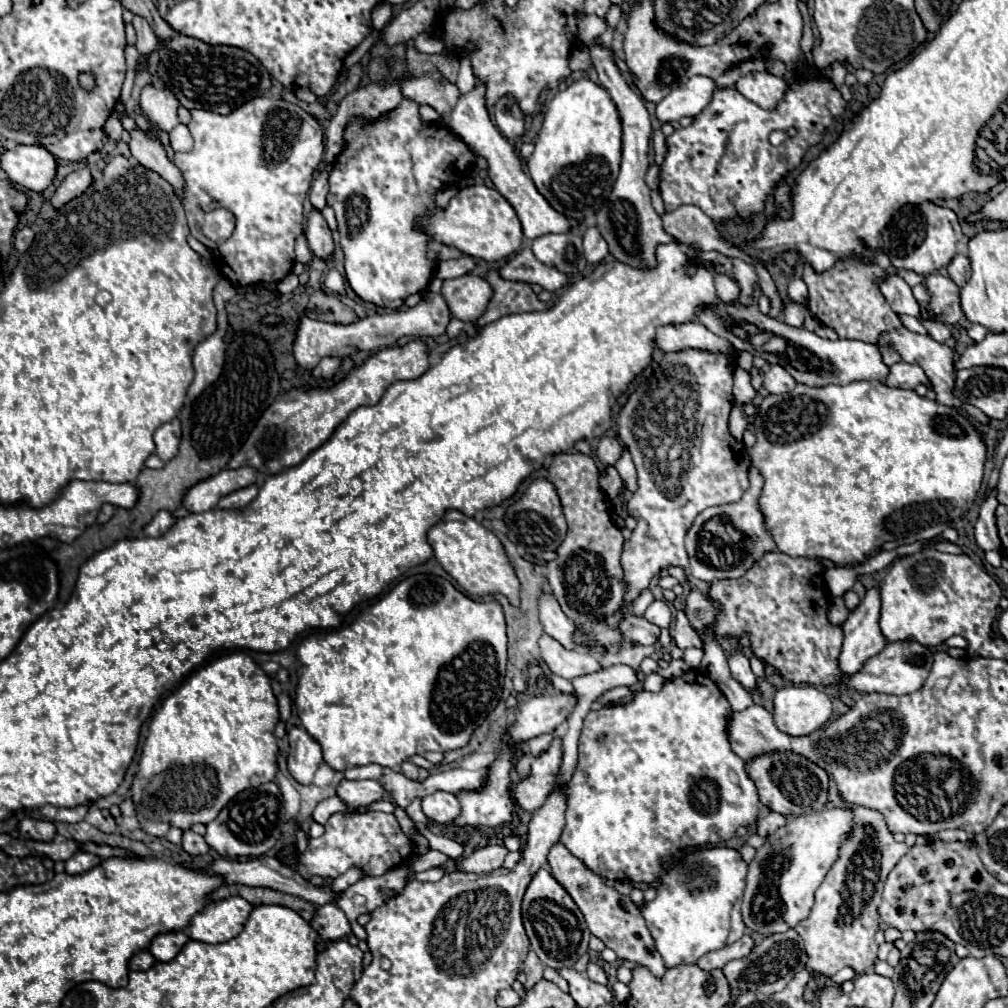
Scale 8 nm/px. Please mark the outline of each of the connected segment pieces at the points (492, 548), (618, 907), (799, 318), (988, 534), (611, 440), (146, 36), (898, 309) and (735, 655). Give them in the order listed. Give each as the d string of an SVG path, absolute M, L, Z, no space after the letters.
M449 509L443 519L433 525L427 533L427 541L433 547L433 555L437 563L471 595L489 595L489 593L503 593L509 597L513 605L519 605L519 581L515 571L505 555L501 541L477 523L473 517L463 515L461 511Z
M561 843L551 847L551 851L549 851L549 867L551 867L553 877L567 889L567 893L579 905L581 913L585 915L587 927L589 927L589 931L595 937L599 937L609 949L613 949L619 959L631 961L635 965L645 965L645 967L651 969L653 975L663 977L663 973L665 973L663 959L661 959L661 955L655 949L655 943L653 943L651 933L649 933L649 929L645 925L645 919L641 917L639 907L627 895L621 895L613 887L607 887L597 873L587 869Z
M789 301L789 303L783 307L783 321L785 321L787 325L801 327L801 325L803 325L803 319L805 319L805 305L803 305L803 303Z
M991 489L989 497L981 505L979 519L975 523L975 541L983 551L997 549L1001 545L1001 541L997 537L997 525L995 525L995 509L997 509L997 505L999 505L997 489Z
M601 437L595 455L603 465L615 465L617 459L621 457L621 443L615 437Z
M135 17L133 19L133 27L137 31L137 45L135 47L139 51L139 57L147 61L151 57L151 53L157 49L157 43L159 41L157 41L151 25L143 17Z
M887 277L887 279L879 281L879 287L881 287L885 299L889 301L889 305L893 307L895 313L899 313L899 315L913 315L917 319L923 317L921 305L913 297L911 287L901 277Z
M735 649L729 657L729 667L733 673L733 679L743 685L743 689L749 689L749 693L757 691L757 677L753 675L749 667L749 659L741 653L741 649Z

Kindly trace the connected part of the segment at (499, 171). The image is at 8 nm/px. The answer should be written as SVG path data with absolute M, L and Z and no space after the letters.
M477 83L469 93L459 95L457 105L449 111L447 119L449 119L451 129L467 145L471 145L479 155L483 155L487 159L487 163L489 163L489 177L495 183L497 191L515 207L515 211L517 211L517 215L521 219L521 225L523 225L523 233L525 233L527 239L533 241L533 239L537 239L541 235L547 235L547 233L567 233L567 231L571 231L573 223L565 215L557 213L545 201L545 197L541 197L541 193L533 185L531 177L525 175L525 171L521 167L521 159L517 157L513 145L509 145L507 139L493 125L493 121L489 117L489 111L487 111L487 105L485 105L485 85L483 83Z

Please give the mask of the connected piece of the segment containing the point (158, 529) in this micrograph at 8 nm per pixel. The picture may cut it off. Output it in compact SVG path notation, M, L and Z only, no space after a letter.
M159 511L159 513L149 521L149 525L145 525L143 533L149 535L149 537L159 537L159 535L163 535L173 523L175 523L175 517L173 517L169 511Z

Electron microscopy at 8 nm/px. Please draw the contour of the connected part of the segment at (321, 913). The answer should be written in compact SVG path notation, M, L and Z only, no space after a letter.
M325 903L323 907L317 907L311 927L323 939L331 939L331 941L337 941L343 935L351 933L351 925L349 925L345 913L335 903Z

